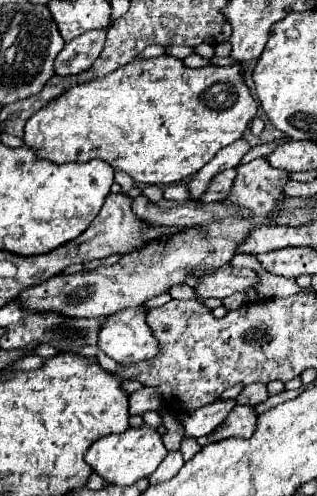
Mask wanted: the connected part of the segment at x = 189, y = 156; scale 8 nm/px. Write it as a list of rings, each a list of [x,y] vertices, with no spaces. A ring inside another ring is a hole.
[[[160,55],[152,59],[136,59],[102,79],[70,87],[64,95],[34,113],[24,129],[24,143],[38,151],[38,157],[54,163],[102,159],[128,173],[136,183],[170,185],[200,171],[222,147],[244,135],[248,123],[256,115],[256,101],[242,79],[240,65],[188,69],[180,59]]]

